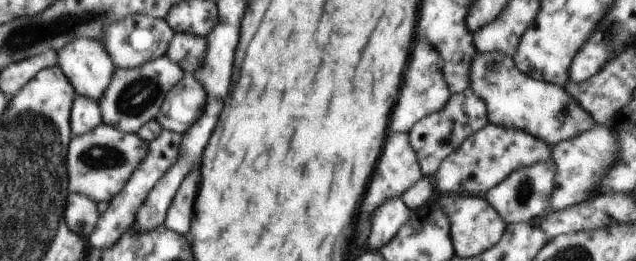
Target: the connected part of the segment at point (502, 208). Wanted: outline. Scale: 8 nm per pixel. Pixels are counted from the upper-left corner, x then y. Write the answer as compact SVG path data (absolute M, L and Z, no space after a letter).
M552 158L535 163L530 167L519 167L511 171L506 179L487 191L485 196L495 212L507 223L531 223L535 217L546 213L551 205L551 193L555 189L555 161Z

